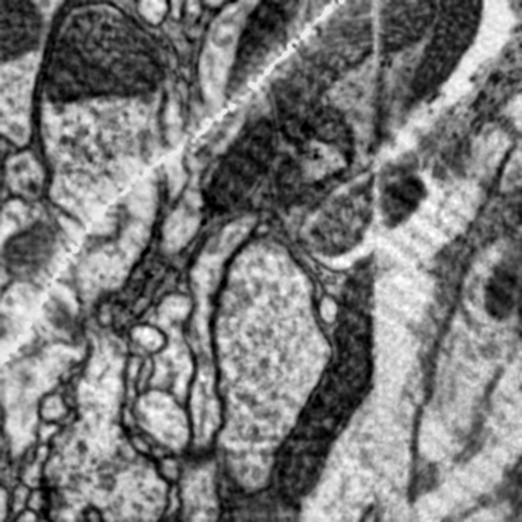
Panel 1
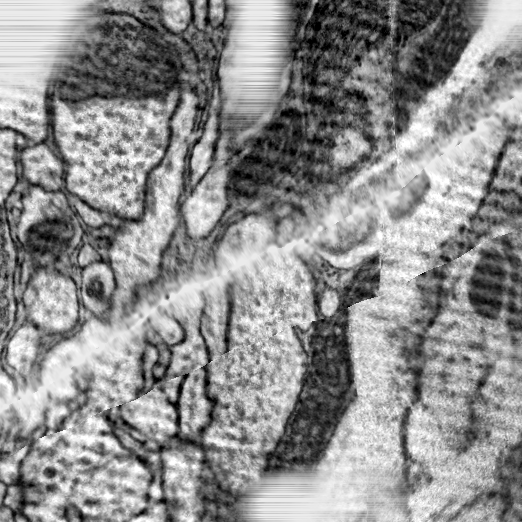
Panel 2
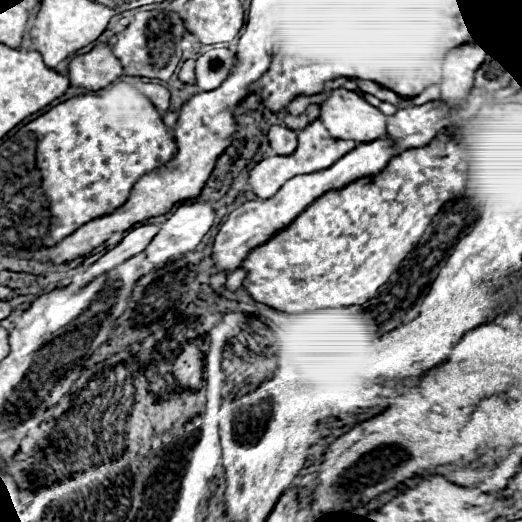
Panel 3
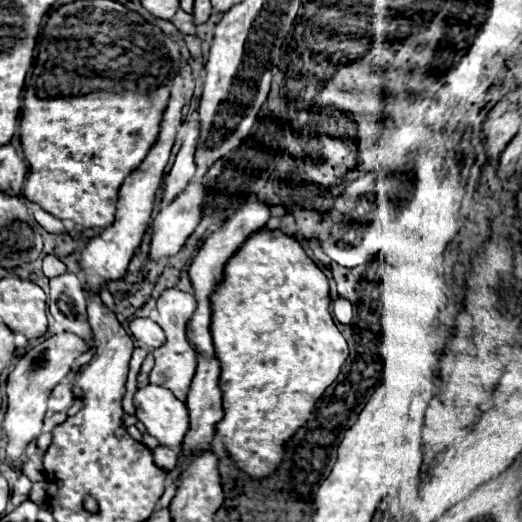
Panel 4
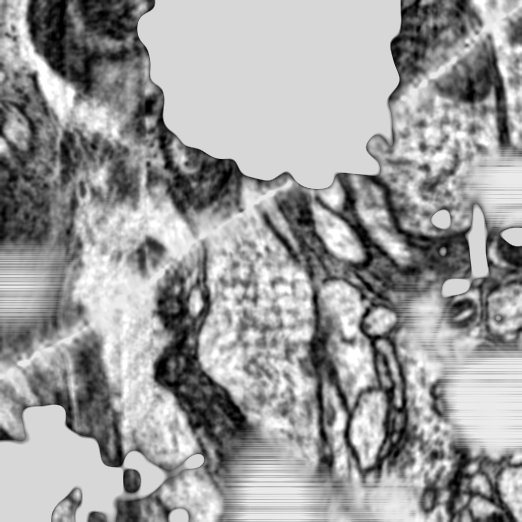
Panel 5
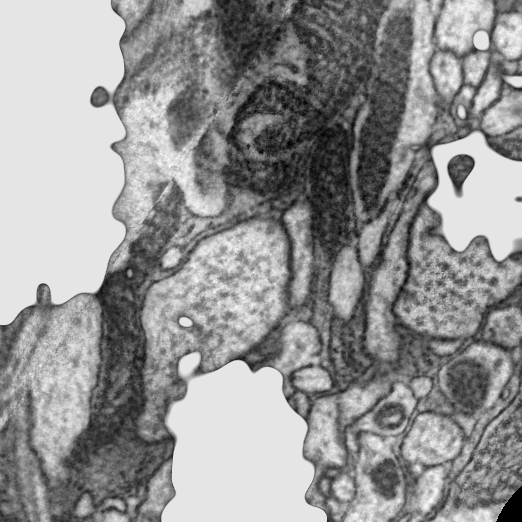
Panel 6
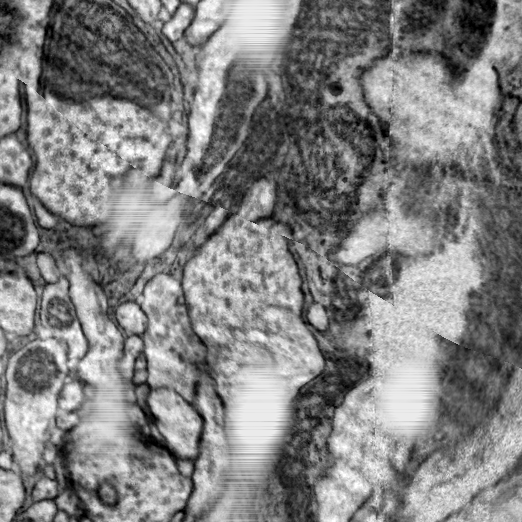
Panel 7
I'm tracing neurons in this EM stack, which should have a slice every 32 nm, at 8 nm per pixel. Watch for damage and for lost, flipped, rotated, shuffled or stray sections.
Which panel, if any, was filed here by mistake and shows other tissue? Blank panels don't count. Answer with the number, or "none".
none

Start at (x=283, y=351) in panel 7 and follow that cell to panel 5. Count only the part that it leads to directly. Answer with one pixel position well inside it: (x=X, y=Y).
(x=259, y=288)

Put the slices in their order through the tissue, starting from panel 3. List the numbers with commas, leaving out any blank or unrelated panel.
3, 2, 1, 4, 6, 5, 7

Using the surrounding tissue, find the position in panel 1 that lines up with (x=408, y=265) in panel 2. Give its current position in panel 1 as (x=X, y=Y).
(x=400, y=273)

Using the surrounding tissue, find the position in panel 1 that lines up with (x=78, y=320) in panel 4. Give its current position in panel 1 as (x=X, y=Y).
(x=69, y=332)

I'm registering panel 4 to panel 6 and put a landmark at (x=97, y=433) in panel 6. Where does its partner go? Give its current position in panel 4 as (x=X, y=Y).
(x=304, y=494)

